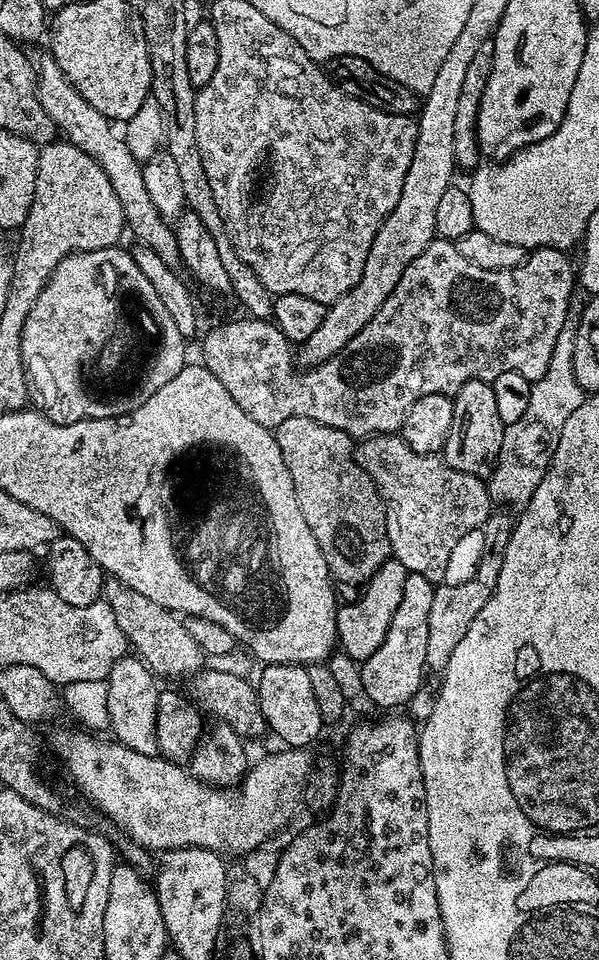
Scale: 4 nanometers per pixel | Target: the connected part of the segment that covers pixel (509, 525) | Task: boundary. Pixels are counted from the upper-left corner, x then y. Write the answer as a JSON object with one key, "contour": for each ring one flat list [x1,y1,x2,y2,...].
{"contour":[[493,511,483,526,484,553,476,564,476,573,461,584,440,582,434,587,434,603,430,605,430,634,426,634,426,668,429,673,443,673,444,667,450,662,450,654,454,654,458,642,462,642,466,630,470,630,470,622,474,622,474,618,478,618,478,610,490,602,498,574,502,574,502,558,514,527,513,517,508,517,504,512,507,511]]}

